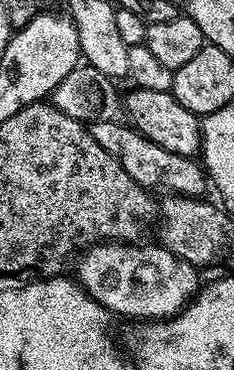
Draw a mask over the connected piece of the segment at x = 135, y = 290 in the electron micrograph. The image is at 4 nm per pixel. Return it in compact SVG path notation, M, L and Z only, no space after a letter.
M103 242L93 245L79 256L76 280L86 293L115 316L138 317L142 321L167 320L189 304L202 285L197 266L175 257L161 245L139 245L125 242Z

